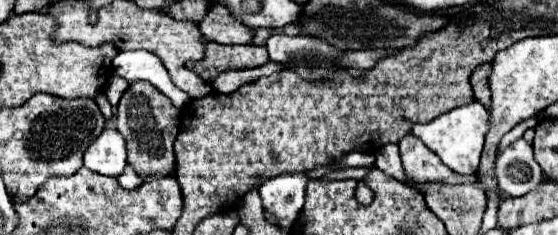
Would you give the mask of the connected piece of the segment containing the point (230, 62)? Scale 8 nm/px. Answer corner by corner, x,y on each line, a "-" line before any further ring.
206,42
204,58
198,62
188,62
186,68
196,72
204,82
212,84
214,78
222,72
256,68
266,62
268,62
268,52
264,46
254,46
254,44
220,46
214,42

